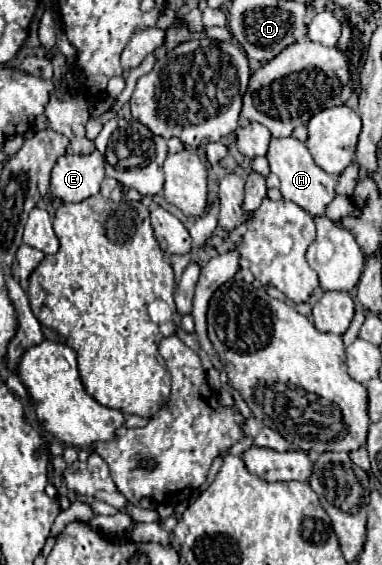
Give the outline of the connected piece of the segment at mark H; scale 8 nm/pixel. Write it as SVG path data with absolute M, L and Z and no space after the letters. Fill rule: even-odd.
M271 138L269 142L269 150L267 150L267 160L269 160L269 168L273 174L279 176L281 180L281 194L285 200L295 202L297 206L301 206L303 210L307 210L311 216L323 216L325 214L325 206L333 200L335 196L335 184L337 178L327 174L325 170L321 170L311 152L307 150L307 146L293 138Z

